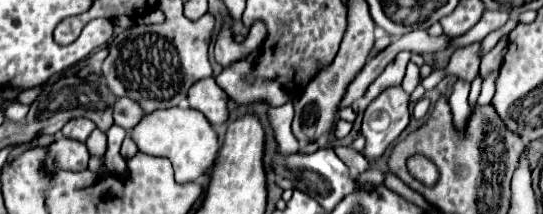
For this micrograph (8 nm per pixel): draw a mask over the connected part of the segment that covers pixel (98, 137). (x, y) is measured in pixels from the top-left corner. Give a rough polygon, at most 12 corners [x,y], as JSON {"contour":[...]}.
{"contour":[[95,130],[87,140],[91,156],[103,158],[107,138]]}

